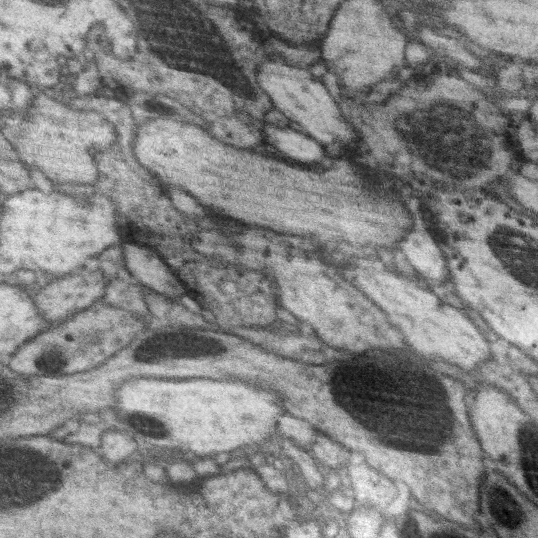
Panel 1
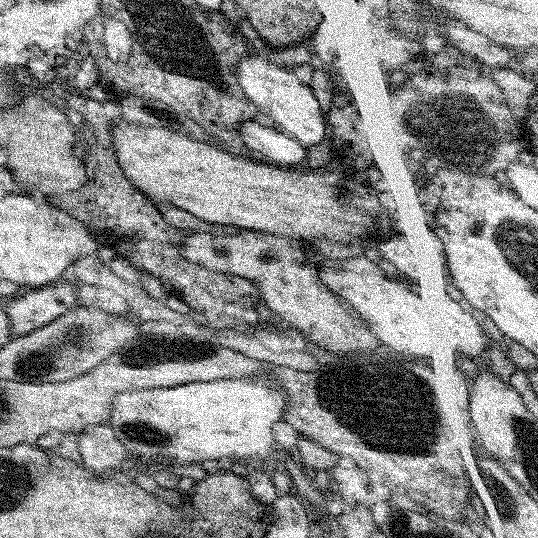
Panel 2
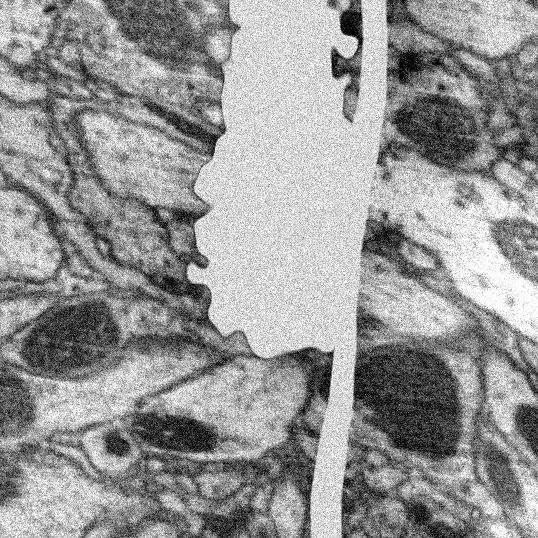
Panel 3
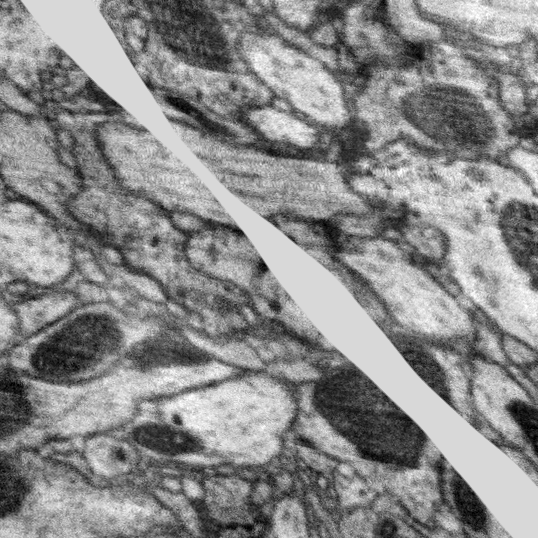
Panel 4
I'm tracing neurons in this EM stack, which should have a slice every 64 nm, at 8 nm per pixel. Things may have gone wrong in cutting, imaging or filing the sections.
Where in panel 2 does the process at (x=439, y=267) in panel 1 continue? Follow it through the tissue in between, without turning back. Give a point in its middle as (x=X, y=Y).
(x=405, y=251)

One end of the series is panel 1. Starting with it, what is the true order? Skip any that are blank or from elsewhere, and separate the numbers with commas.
1, 2, 4, 3

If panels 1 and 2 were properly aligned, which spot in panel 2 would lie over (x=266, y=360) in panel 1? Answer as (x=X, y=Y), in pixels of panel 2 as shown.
(x=255, y=364)

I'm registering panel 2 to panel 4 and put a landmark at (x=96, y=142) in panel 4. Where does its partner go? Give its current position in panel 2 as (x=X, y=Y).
(x=101, y=134)

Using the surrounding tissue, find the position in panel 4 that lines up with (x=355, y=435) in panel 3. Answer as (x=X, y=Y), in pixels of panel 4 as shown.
(x=328, y=445)

